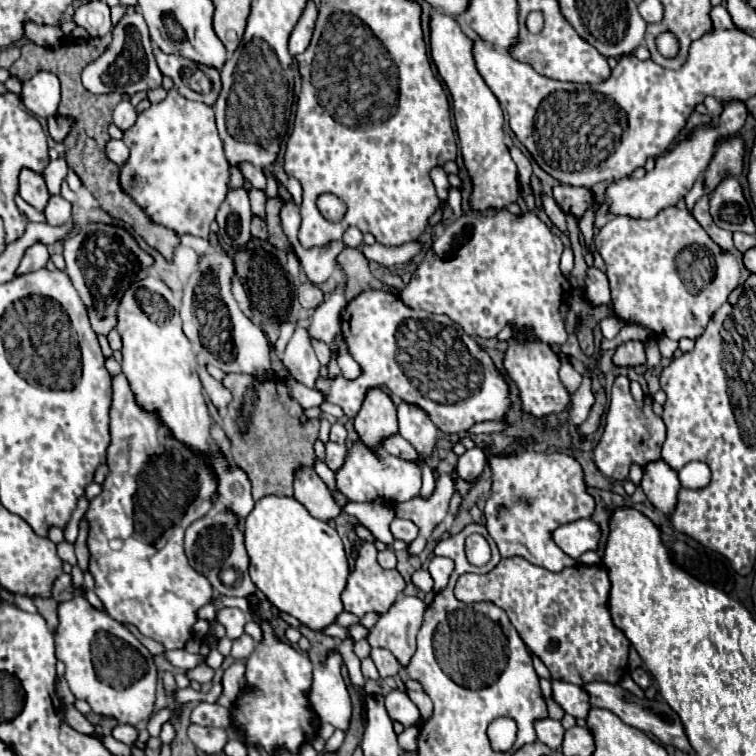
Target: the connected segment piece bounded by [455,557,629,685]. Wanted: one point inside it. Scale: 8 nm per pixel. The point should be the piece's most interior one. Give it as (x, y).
(564, 619)

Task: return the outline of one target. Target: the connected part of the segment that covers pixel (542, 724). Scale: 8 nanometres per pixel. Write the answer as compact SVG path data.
M549 717L539 719L539 723L535 723L535 731L537 731L537 739L541 743L545 743L551 749L561 749L563 735L565 735L561 721L555 721L555 719L549 719Z

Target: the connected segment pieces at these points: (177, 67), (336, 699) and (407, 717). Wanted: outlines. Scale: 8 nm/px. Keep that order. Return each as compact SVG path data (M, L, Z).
M153 45L153 53L155 53L155 61L161 69L161 73L165 77L171 77L173 79L173 85L175 89L185 97L185 99L191 99L191 101L199 101L199 103L207 103L207 105L213 105L219 97L219 91L221 91L221 79L219 79L219 71L213 69L213 67L205 67L205 73L211 77L213 81L213 91L207 93L207 95L201 95L201 93L195 93L187 87L187 81L181 77L181 69L189 63L189 59L181 57L181 55L165 55L157 45Z
M333 651L323 667L313 671L313 687L311 699L313 711L319 715L321 721L331 723L333 727L347 731L349 729L349 693L345 681L341 677L341 655Z
M391 691L385 697L385 707L387 707L387 713L391 715L391 719L399 721L403 727L417 725L421 719L417 705L409 699L409 695L405 695L401 691Z

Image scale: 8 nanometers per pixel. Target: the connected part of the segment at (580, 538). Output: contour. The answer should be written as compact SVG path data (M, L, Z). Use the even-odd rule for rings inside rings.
M579 519L567 525L561 525L553 533L555 543L571 557L579 557L585 551L597 551L601 539L601 527L593 519Z

